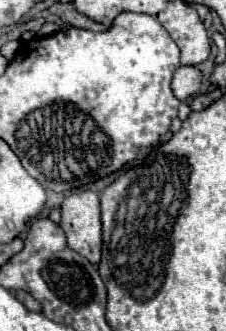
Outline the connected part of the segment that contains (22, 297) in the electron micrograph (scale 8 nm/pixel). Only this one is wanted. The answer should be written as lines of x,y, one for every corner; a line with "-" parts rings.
18,290
18,292
16,292
16,298
18,298
28,310
32,310
32,312
40,312
40,310
42,310
40,302
34,300
34,298
32,298
28,292
24,292
24,290

